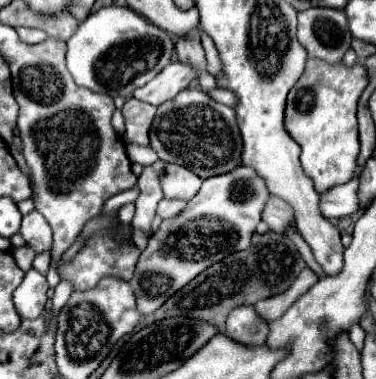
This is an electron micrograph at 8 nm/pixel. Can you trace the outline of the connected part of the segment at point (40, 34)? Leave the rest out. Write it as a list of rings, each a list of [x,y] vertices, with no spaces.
[[[19,27],[19,29],[17,29],[17,35],[19,35],[21,41],[25,41],[25,43],[37,43],[37,41],[41,41],[41,39],[47,39],[47,33],[45,33],[45,31],[39,31],[39,29],[23,29],[23,27]]]

